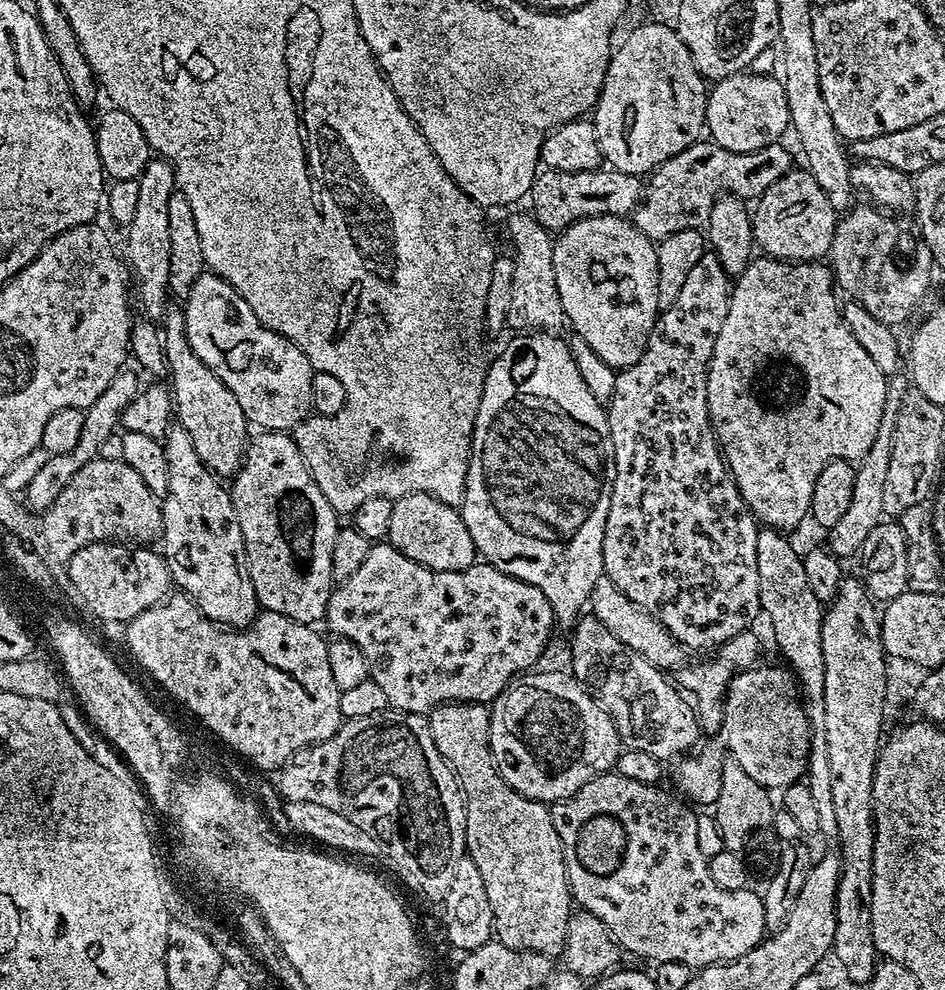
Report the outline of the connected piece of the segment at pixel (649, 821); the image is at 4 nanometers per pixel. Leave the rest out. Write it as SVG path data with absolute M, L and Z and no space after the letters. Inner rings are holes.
M597 774L592 779L587 780L573 796L567 797L551 805L552 821L554 830L560 839L560 845L564 851L564 870L568 875L568 886L574 897L575 903L581 909L590 914L594 914L612 935L613 940L620 945L625 953L633 952L636 956L645 956L651 962L673 962L677 960L680 964L716 964L726 960L731 960L748 951L749 948L760 943L766 932L764 923L764 908L761 897L754 891L748 892L747 887L734 890L723 889L722 886L714 886L714 882L708 873L708 862L698 850L698 838L694 827L693 817L688 817L688 812L684 809L683 799L675 800L668 792L663 792L663 787L655 784L643 784L634 782L630 778L619 774Z

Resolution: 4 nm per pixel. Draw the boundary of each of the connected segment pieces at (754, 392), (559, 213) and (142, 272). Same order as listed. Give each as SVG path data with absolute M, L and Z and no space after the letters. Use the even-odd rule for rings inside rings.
M760 254L748 261L748 264L735 277L734 283L730 288L730 295L728 297L728 309L726 310L720 324L717 325L716 331L712 338L712 353L708 359L708 370L704 373L704 393L706 394L706 402L708 403L708 423L712 425L712 435L716 437L717 444L720 445L720 455L724 457L724 463L728 466L728 472L732 475L732 481L736 483L736 488L740 491L740 497L744 499L748 506L749 512L761 525L777 530L787 530L786 528L796 528L803 522L804 516L809 515L812 507L812 494L814 492L814 482L818 478L818 474L828 463L832 460L847 460L849 462L859 462L864 459L865 454L868 453L870 446L878 430L880 423L884 417L884 409L889 405L888 400L888 384L890 384L889 377L882 374L882 370L878 370L870 354L866 354L866 350L862 350L862 346L858 343L858 338L854 338L854 334L850 334L850 326L846 326L844 321L844 313L841 305L836 305L837 293L834 291L834 277L830 271L829 265L824 262L813 262L811 259L801 259L797 262L795 259L779 259L769 254Z
M601 166L581 172L541 167L532 180L530 212L545 228L563 230L573 221L584 220L587 216L627 217L640 203L641 195L641 177L620 172L614 167Z
M149 159L148 165L138 177L138 210L134 210L134 218L126 225L128 241L122 248L122 256L130 273L130 284L136 287L140 300L149 317L161 315L168 291L168 275L170 274L170 234L166 226L166 202L176 188L176 179L172 177L172 168L167 162L159 159Z

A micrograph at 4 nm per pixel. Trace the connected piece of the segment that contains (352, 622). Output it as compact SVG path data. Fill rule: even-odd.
M387 542L373 543L360 564L348 577L341 579L331 589L326 605L327 620L329 626L336 631L333 633L337 637L354 642L354 646L358 646L358 650L362 652L362 658L368 664L369 677L374 682L378 682L378 686L382 686L382 694L386 694L389 705L393 709L417 714L427 713L436 705L447 702L489 702L488 700L494 699L504 687L506 687L505 689L509 687L508 679L512 675L515 677L535 665L532 663L543 654L544 647L548 644L548 635L552 632L552 624L554 625L552 607L546 594L542 594L542 590L538 590L533 584L527 584L525 580L518 579L517 576L508 575L507 571L501 570L491 563L477 562L457 572L435 572L406 558L406 554L402 554Z

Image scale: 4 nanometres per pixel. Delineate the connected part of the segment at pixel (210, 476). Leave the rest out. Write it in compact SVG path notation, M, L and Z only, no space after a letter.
M169 427L162 445L167 491L160 504L158 544L171 583L190 597L206 618L232 630L243 629L256 619L258 605L247 563L242 562L244 539L231 491L223 488L216 473L202 462L184 428Z

